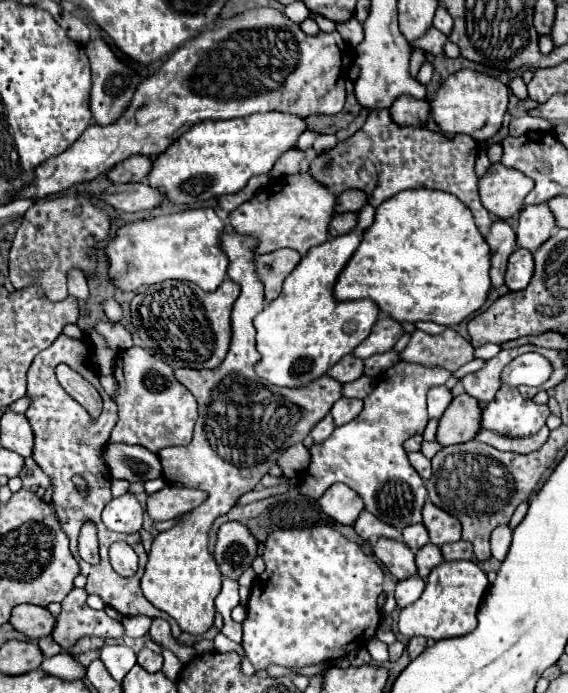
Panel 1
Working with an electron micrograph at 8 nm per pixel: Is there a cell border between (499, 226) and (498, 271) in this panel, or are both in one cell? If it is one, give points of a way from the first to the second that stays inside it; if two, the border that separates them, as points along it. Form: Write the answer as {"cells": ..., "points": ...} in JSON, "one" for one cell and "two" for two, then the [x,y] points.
{"cells":"one","points":[[509,242]]}

